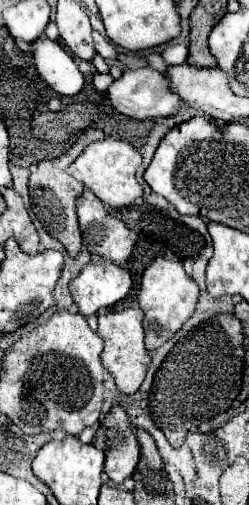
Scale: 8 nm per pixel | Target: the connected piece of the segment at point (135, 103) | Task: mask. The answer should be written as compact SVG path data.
M139 67L139 69L127 69L123 71L121 79L113 81L113 85L107 89L111 105L133 119L157 119L157 117L173 117L181 111L183 101L181 97L169 87L169 79L151 69L151 67Z

